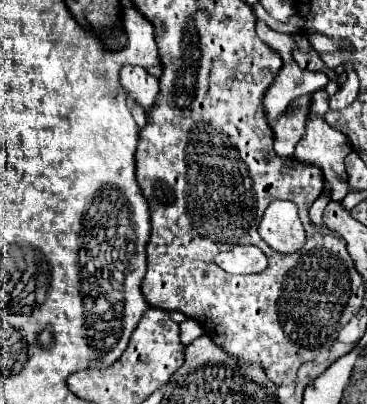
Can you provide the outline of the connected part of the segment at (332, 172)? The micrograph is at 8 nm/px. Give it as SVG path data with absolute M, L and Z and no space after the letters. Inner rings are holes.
M319 89L311 97L313 97L313 103L311 103L311 121L307 125L307 133L303 135L303 139L295 147L295 159L317 165L323 171L323 177L327 181L329 199L331 201L343 201L347 191L349 191L349 185L347 185L347 179L345 179L345 163L343 163L343 159L351 153L349 139L341 131L335 131L331 125L327 125L321 119L321 115L329 109L329 95L323 89Z

